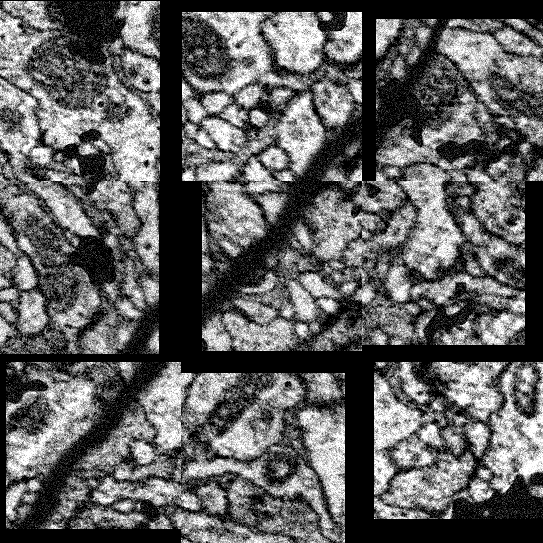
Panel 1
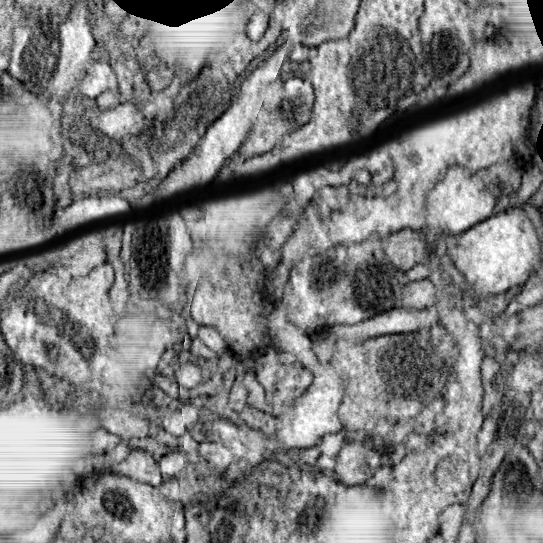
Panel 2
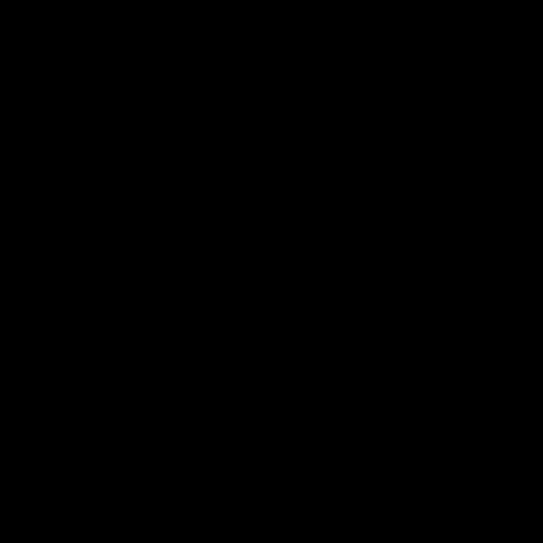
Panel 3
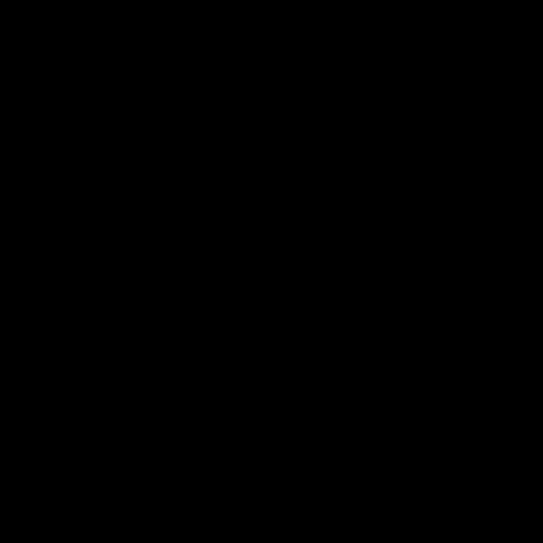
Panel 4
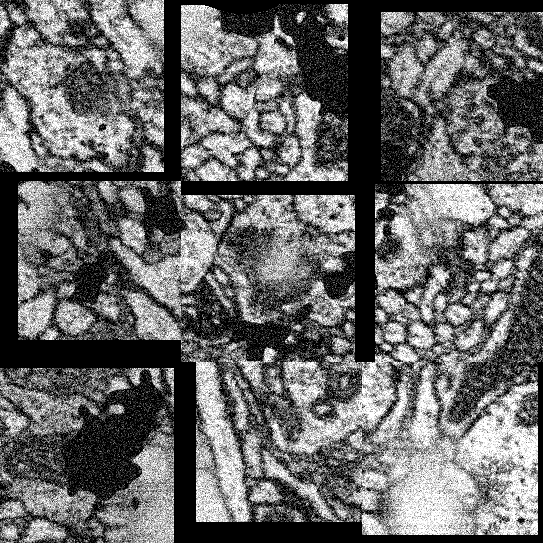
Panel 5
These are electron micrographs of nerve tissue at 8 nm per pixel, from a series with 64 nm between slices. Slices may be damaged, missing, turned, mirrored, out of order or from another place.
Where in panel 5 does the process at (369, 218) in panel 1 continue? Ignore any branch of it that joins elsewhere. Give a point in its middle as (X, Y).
(457, 314)

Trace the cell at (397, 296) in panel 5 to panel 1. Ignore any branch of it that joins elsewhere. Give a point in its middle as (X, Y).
(355, 255)

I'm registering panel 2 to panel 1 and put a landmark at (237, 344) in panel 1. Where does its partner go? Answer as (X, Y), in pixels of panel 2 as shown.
(77, 285)

